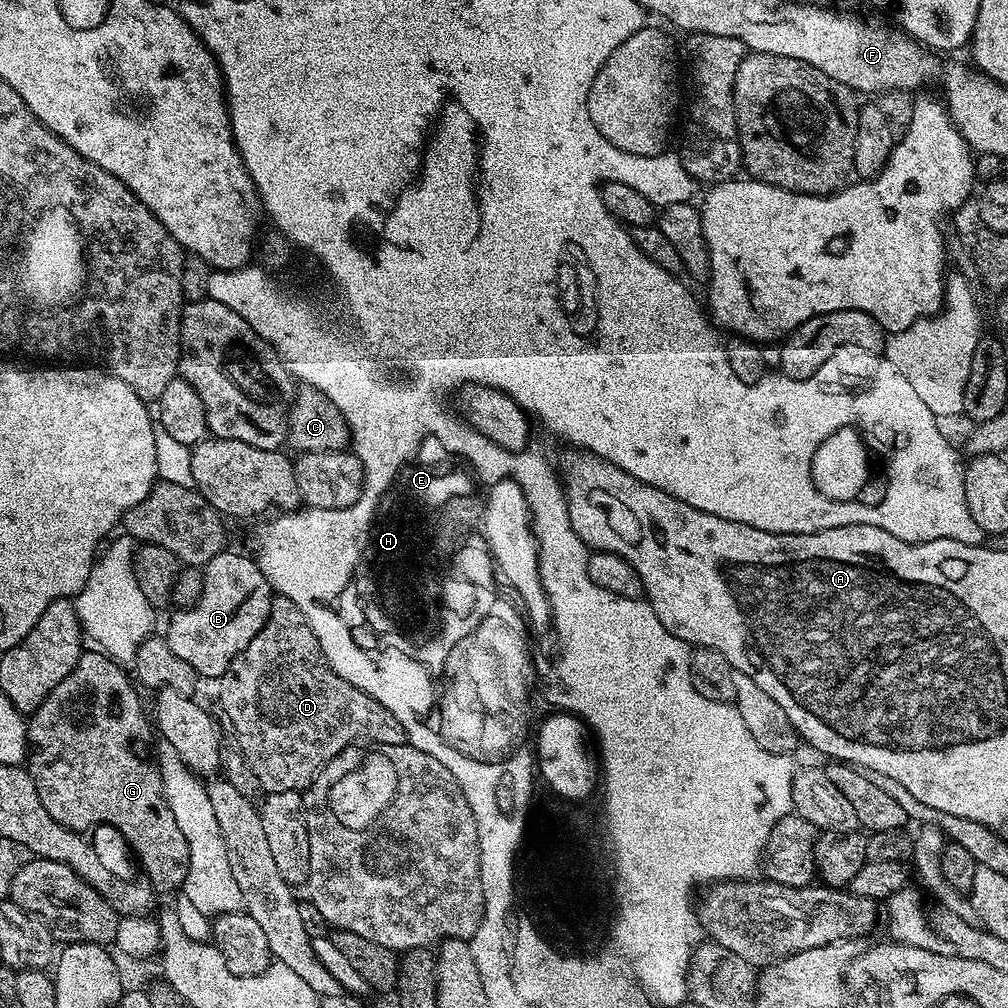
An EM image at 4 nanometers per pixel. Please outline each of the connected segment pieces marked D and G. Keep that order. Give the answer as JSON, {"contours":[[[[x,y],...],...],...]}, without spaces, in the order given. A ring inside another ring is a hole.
{"contours":[[[[277,595],[266,618],[266,626],[230,662],[226,674],[218,678],[220,701],[218,707],[230,716],[236,731],[238,746],[245,756],[250,770],[257,776],[259,787],[265,793],[300,792],[307,789],[316,775],[335,758],[339,752],[367,742],[372,746],[403,744],[406,737],[395,718],[374,698],[359,692],[354,685],[339,679],[324,663],[320,655],[320,642],[304,615],[290,598]]],[[[99,650],[91,651],[85,651],[78,658],[74,670],[70,670],[70,674],[66,674],[66,678],[50,690],[42,706],[27,717],[26,771],[32,775],[38,798],[54,822],[81,834],[99,824],[113,828],[132,847],[133,854],[140,859],[140,868],[145,872],[143,875],[147,883],[157,893],[179,893],[190,870],[190,846],[186,846],[186,838],[182,830],[178,830],[178,821],[174,819],[174,814],[170,814],[157,765],[139,760],[132,749],[132,743],[147,734],[148,724],[150,728],[149,713],[147,716],[140,705],[133,677],[129,673],[128,677],[111,656]]]]}

